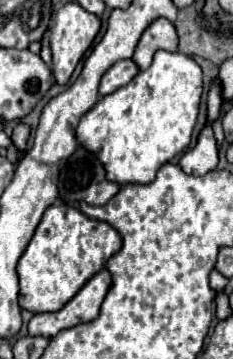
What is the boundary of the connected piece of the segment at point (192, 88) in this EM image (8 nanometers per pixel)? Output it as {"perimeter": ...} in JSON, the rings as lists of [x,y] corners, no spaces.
{"perimeter":[[[159,50],[153,58],[153,64],[147,70],[141,70],[127,86],[103,96],[93,110],[89,110],[77,126],[77,142],[93,152],[107,172],[107,180],[115,184],[149,184],[155,180],[157,170],[167,164],[173,156],[181,154],[193,134],[197,120],[199,100],[203,90],[203,72],[197,62],[181,52]]]}

